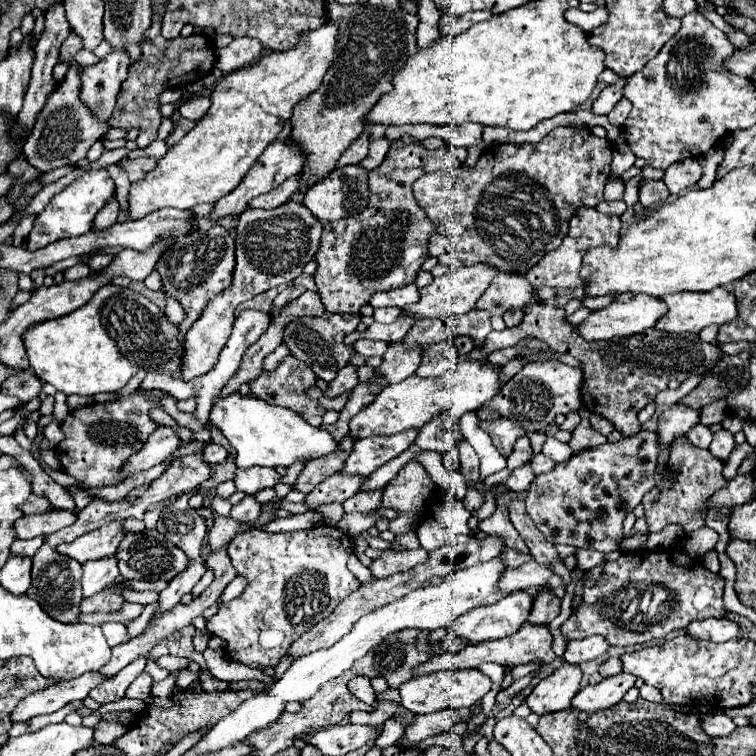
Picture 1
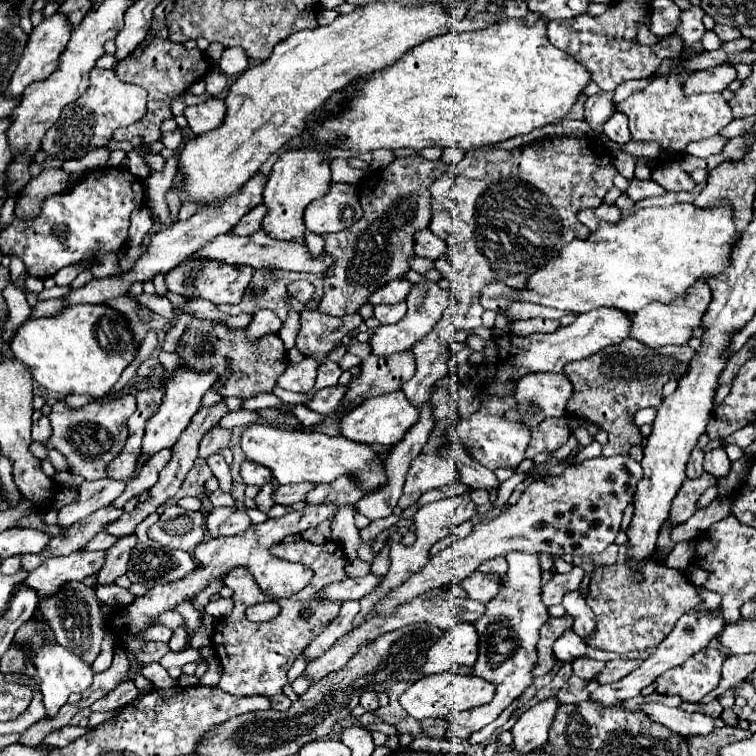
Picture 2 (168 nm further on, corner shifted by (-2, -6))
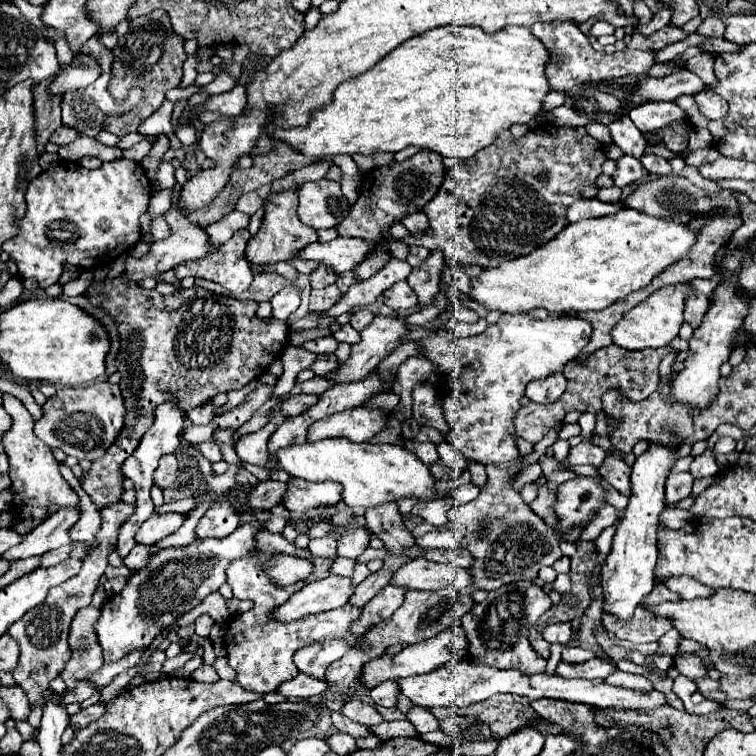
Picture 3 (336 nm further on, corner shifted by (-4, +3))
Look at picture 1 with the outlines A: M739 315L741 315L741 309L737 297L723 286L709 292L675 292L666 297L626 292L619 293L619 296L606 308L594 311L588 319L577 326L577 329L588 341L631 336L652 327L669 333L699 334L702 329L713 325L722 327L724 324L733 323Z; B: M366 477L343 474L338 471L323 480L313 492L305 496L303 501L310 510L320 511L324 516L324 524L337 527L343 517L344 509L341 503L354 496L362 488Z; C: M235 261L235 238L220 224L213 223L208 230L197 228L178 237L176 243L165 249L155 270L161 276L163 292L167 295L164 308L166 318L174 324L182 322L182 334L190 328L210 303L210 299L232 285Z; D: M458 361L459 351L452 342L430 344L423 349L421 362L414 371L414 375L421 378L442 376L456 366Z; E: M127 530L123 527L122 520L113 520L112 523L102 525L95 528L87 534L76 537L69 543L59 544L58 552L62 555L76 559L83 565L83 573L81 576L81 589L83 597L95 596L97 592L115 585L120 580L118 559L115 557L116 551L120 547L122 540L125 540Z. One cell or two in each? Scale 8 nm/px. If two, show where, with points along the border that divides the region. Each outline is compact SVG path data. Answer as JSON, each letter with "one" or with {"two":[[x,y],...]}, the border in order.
{"A":{"two":[[661,297],[666,304],[667,312],[655,324],[656,326]]},"B":{"two":[[340,503],[338,501],[321,503],[316,508],[317,510]]},"C":{"two":[[167,297],[173,297],[181,305],[186,314],[182,322]]},"D":"one","E":{"two":[[114,556],[108,555],[98,559],[88,559],[82,564]]}}

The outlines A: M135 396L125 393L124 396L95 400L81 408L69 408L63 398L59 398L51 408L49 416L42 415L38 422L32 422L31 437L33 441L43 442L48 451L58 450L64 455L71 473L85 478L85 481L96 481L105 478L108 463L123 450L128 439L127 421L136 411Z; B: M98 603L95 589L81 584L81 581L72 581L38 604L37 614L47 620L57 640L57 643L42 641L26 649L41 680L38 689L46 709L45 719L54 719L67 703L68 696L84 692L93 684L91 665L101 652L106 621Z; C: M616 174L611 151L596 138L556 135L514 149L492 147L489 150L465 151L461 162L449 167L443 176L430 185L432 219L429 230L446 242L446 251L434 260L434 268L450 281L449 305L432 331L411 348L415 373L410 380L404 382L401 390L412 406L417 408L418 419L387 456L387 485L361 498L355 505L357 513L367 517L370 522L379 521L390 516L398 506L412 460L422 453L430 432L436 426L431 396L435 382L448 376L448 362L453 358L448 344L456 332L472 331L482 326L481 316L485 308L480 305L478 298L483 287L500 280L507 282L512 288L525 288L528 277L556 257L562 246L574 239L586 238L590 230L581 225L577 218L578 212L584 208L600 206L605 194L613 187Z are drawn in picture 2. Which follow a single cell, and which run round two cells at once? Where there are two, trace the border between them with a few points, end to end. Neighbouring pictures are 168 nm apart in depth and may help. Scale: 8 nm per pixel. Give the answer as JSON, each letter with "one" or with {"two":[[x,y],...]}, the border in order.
{"A":{"two":[[47,416],[51,431],[44,442]]},"B":{"two":[[56,643],[73,653],[90,665]]},"C":"one"}

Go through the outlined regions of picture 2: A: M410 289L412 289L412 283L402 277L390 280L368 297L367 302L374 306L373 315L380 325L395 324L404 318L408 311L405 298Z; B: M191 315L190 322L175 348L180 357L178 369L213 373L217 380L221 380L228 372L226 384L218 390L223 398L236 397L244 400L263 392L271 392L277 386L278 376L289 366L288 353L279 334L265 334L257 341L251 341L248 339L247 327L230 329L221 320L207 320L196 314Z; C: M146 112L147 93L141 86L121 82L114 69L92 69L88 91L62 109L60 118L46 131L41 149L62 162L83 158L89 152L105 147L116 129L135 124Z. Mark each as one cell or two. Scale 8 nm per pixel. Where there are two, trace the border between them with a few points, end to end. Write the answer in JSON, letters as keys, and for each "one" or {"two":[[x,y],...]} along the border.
{"A":{"two":[[404,300],[402,299],[396,303],[380,303],[374,306]]},"B":"one","C":"one"}

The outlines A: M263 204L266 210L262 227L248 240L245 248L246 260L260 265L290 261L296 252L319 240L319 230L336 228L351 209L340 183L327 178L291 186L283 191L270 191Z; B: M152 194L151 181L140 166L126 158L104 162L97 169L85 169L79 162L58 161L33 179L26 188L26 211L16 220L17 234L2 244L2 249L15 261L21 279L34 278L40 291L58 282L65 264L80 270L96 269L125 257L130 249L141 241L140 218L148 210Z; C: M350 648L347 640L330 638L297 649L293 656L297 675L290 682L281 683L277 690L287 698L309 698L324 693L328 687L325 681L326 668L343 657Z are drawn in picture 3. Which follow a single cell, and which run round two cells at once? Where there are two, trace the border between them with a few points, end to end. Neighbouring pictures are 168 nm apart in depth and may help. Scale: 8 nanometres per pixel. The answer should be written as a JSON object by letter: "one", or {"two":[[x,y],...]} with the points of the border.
{"A":{"two":[[300,185],[297,190],[297,217],[317,232]]},"B":"one","C":{"two":[[298,671],[305,672],[315,678],[324,679]]}}

